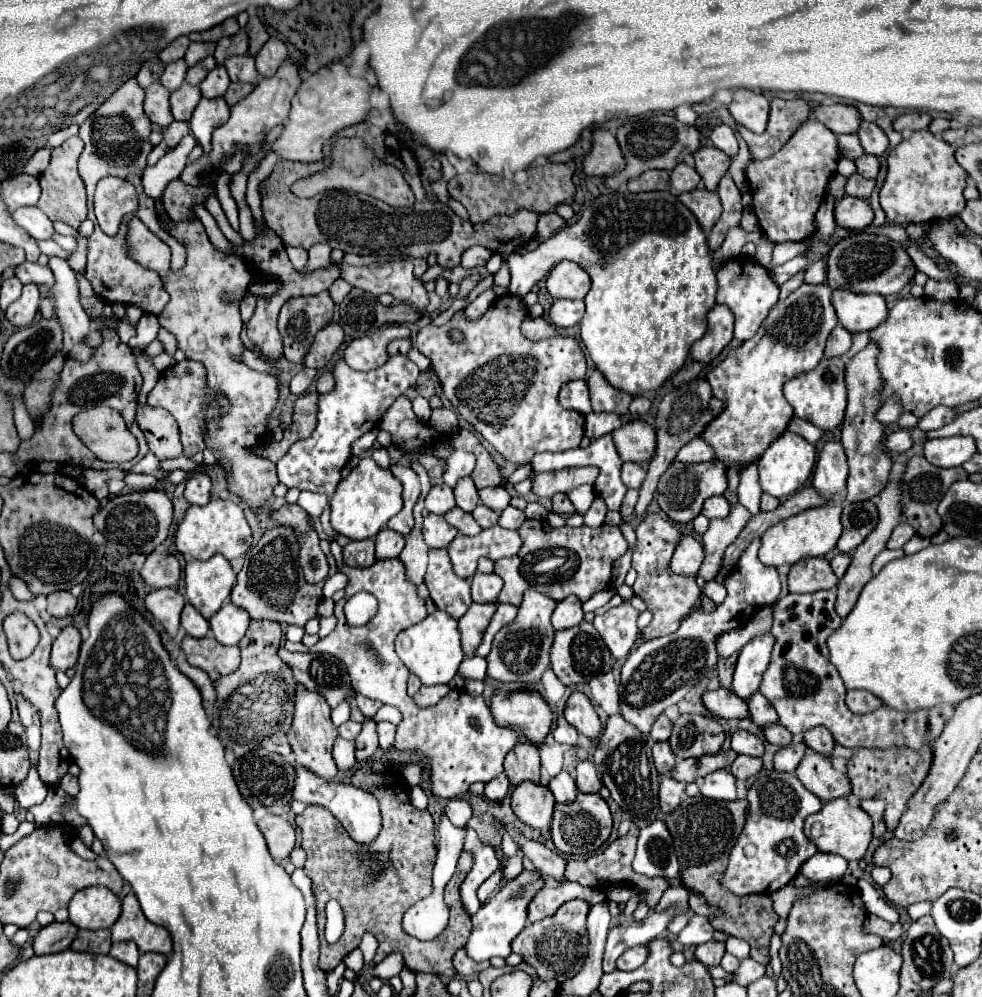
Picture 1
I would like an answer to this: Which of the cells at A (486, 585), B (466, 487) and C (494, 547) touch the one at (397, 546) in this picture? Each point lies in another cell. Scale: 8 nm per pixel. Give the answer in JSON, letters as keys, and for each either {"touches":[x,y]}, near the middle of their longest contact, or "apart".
{"A":"apart","B":"apart","C":"apart"}

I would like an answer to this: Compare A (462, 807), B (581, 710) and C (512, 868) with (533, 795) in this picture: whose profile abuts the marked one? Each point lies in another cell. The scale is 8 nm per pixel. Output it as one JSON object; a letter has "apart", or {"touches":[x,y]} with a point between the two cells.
{"A":"apart","B":"apart","C":"apart"}

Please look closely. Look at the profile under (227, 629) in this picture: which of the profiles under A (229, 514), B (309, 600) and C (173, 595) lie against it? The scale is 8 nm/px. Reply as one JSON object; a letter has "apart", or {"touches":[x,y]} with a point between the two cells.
{"A":"apart","B":{"touches":[242,608]},"C":"apart"}

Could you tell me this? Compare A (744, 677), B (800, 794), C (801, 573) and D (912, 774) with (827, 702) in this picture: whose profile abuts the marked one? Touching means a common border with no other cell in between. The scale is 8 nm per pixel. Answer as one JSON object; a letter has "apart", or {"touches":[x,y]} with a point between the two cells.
{"A":{"touches":[770,657]},"B":"apart","C":{"touches":[812,592]},"D":{"touches":[893,748]}}

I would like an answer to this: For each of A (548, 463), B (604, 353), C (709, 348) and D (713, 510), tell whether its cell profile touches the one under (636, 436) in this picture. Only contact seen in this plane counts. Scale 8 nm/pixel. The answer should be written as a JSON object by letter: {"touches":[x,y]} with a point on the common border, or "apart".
{"A":{"touches":[616,448]},"B":"apart","C":"apart","D":"apart"}

